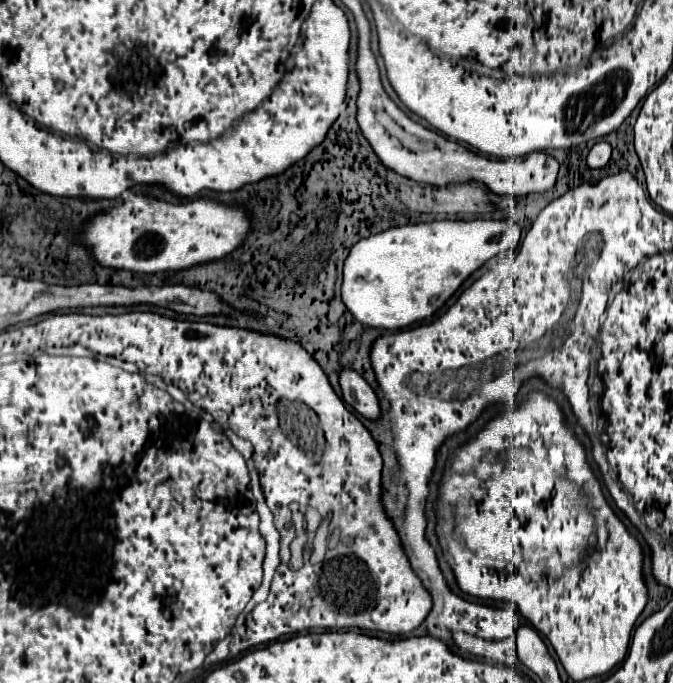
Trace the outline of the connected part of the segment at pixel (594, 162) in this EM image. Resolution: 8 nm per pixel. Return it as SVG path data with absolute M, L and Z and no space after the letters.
M604 141L596 143L588 153L588 167L592 167L592 169L604 167L610 161L610 155L612 155L610 143L604 143Z

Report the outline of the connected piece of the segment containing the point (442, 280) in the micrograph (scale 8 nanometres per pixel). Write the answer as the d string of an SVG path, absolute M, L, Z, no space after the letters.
M512 219L432 221L402 225L358 241L344 261L342 299L364 325L398 331L430 319L468 279L494 255L520 243L520 227Z

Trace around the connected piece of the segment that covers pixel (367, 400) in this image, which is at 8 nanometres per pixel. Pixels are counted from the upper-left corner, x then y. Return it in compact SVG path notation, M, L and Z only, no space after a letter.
M344 369L340 375L340 387L342 387L344 401L354 411L358 411L362 417L372 421L380 419L380 405L378 405L376 393L356 371Z

